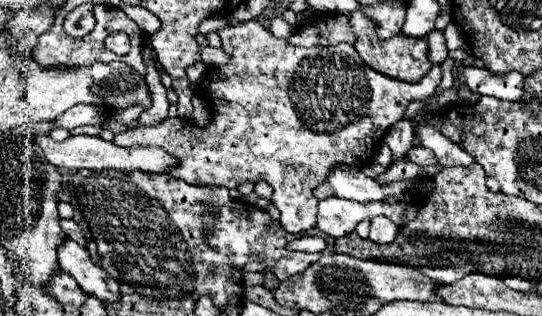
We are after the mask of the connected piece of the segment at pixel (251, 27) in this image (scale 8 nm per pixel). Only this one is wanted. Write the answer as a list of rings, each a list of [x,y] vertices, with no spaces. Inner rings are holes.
[[[247,20],[247,22],[241,22],[237,26],[229,26],[229,28],[223,28],[219,30],[219,36],[221,36],[221,46],[233,56],[233,62],[227,64],[227,66],[217,66],[215,68],[215,74],[213,74],[213,68],[207,68],[201,84],[199,84],[199,92],[201,96],[209,102],[211,100],[211,110],[213,110],[213,118],[209,122],[209,126],[205,128],[197,128],[191,120],[183,120],[183,118],[165,118],[161,124],[155,124],[155,126],[139,126],[139,128],[127,128],[119,134],[115,134],[113,138],[113,144],[117,146],[157,146],[157,148],[163,148],[167,154],[175,156],[177,164],[171,166],[169,174],[171,176],[177,176],[179,180],[185,180],[187,184],[213,184],[213,186],[223,186],[223,188],[237,188],[239,184],[243,182],[259,182],[259,180],[265,180],[271,188],[273,193],[271,202],[275,204],[275,208],[281,212],[281,218],[279,222],[283,224],[283,228],[287,232],[293,232],[293,234],[299,234],[299,232],[305,232],[309,228],[315,226],[315,220],[317,220],[317,198],[313,196],[313,190],[317,188],[317,184],[323,180],[323,176],[335,166],[335,164],[343,164],[343,166],[365,166],[367,160],[371,162],[373,160],[373,154],[375,154],[375,148],[377,144],[383,142],[385,134],[387,134],[387,128],[391,128],[397,120],[403,118],[405,114],[405,108],[413,102],[413,100],[425,100],[429,96],[435,94],[439,82],[441,82],[441,64],[433,64],[433,68],[419,80],[419,82],[401,82],[401,80],[395,80],[391,76],[383,76],[381,72],[375,72],[373,68],[369,68],[367,64],[363,64],[363,60],[359,58],[357,50],[351,46],[351,44],[339,44],[339,46],[319,46],[319,48],[299,48],[299,46],[291,46],[287,44],[287,40],[281,40],[281,38],[275,38],[269,30],[265,30],[265,26],[257,20]]]

